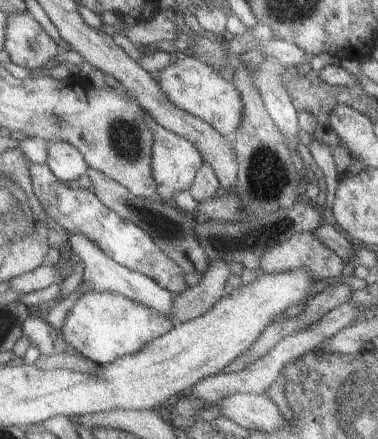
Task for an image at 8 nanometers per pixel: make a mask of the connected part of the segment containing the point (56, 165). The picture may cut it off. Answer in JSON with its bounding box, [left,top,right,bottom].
[45,141,88,183]

